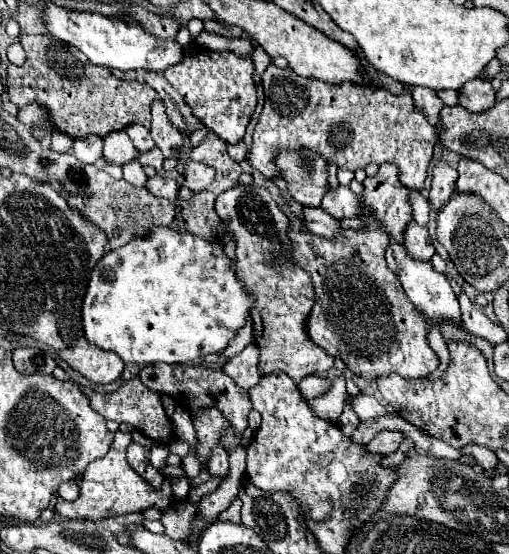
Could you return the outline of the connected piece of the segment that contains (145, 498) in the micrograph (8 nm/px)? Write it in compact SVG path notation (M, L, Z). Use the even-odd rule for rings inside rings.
M118 431L108 455L90 463L90 467L84 471L84 475L80 479L80 497L70 503L64 499L58 499L56 511L68 519L104 519L104 517L128 515L128 513L148 509L148 507L156 507L156 509L160 505L166 507L172 499L170 483L164 481L156 489L146 479L142 479L126 461L126 447L130 443L132 443L132 433Z

